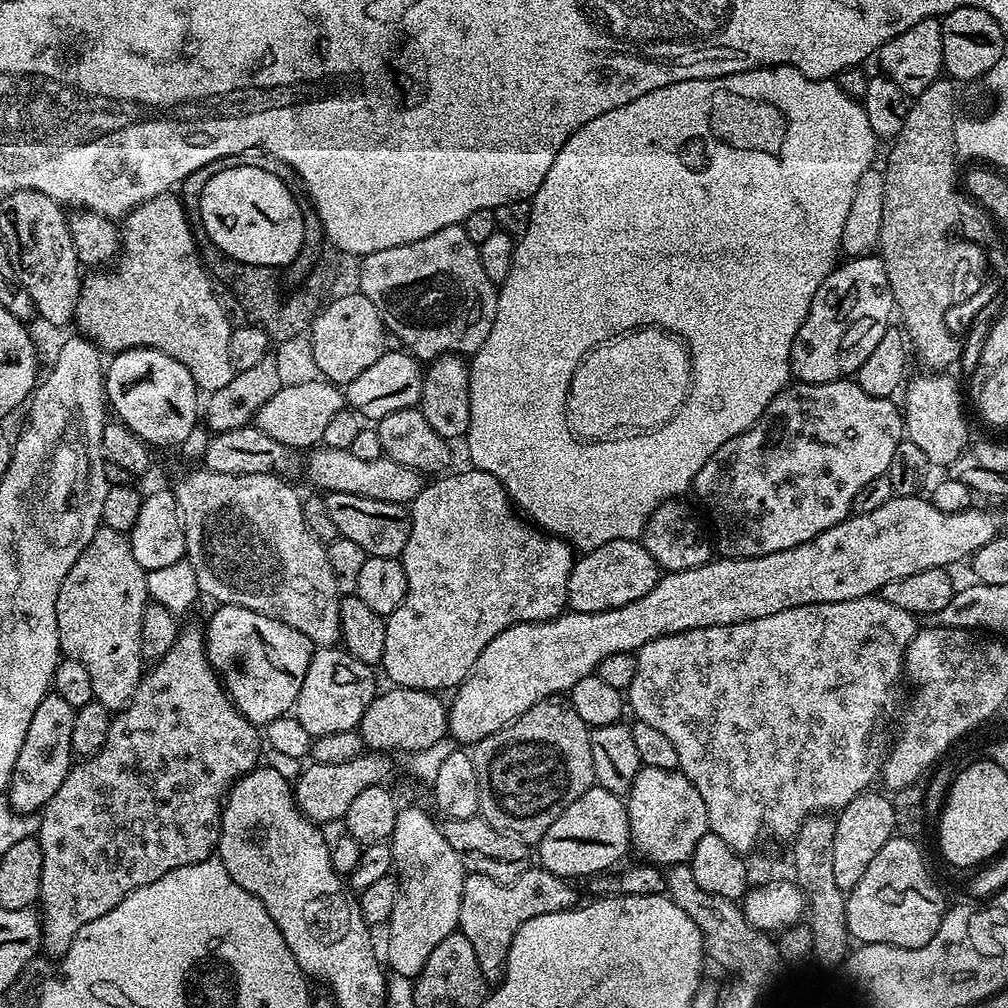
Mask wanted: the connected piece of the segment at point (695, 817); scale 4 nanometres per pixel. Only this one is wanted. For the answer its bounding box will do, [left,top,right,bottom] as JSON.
[626,767,709,866]

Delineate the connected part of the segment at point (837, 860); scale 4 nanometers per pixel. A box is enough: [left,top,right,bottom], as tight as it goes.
[834,790,897,890]

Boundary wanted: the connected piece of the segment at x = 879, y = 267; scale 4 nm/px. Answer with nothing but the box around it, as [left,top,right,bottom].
[791,255,896,384]

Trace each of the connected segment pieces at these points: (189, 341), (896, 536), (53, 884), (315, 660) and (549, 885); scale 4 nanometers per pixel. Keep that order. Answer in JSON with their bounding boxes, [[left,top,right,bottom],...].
[[74,192,234,394],[448,495,997,746],[38,627,262,958],[294,647,378,737],[458,866,577,982]]

